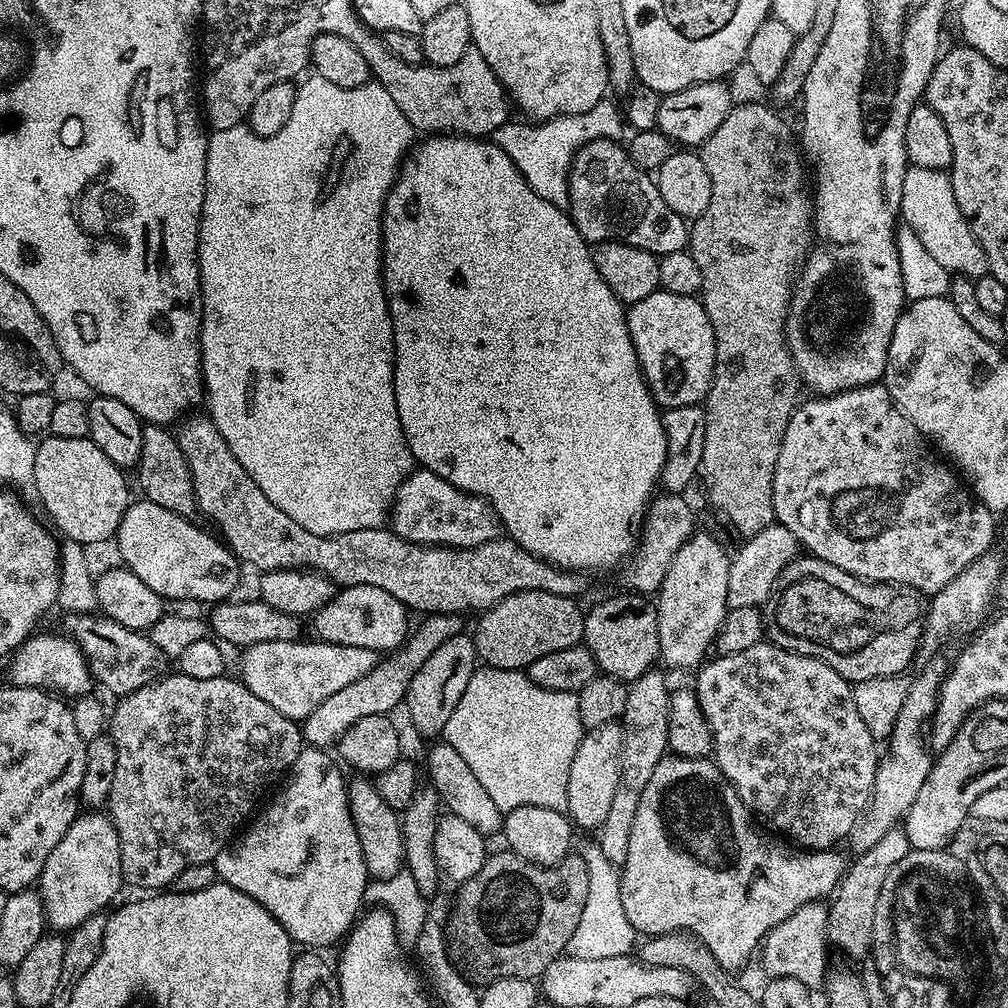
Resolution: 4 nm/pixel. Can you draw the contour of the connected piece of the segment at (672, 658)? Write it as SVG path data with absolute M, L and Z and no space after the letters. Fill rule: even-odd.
M693 531L678 554L674 554L654 600L658 618L659 659L665 660L672 668L696 670L705 663L729 610L730 552L710 533L700 531Z

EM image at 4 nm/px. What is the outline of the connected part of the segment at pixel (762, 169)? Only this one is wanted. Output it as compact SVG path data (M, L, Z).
M764 102L753 104L737 104L729 110L726 118L722 118L722 126L706 138L706 142L699 145L698 155L710 174L712 189L710 190L710 206L702 210L700 216L695 217L690 224L687 251L692 253L694 262L702 270L702 286L699 295L706 314L710 318L710 326L714 330L716 339L716 365L712 371L712 385L708 396L702 401L704 417L706 418L706 438L702 442L702 462L698 473L699 483L704 483L704 492L708 500L724 515L724 520L740 535L747 538L766 530L776 520L772 491L774 490L774 466L778 458L778 450L782 446L782 438L786 434L786 426L790 422L792 412L798 407L796 395L802 389L802 381L796 372L792 355L788 349L788 342L784 338L784 323L788 317L788 303L792 301L794 287L794 270L799 269L807 260L814 243L814 200L810 195L810 184L804 181L806 160L802 155L801 145L791 128L772 108L767 108Z

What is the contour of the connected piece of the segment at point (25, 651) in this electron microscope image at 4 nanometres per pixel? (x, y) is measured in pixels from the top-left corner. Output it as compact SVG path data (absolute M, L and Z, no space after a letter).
M33 634L16 649L11 657L12 665L8 668L8 676L13 688L42 688L61 698L75 698L89 695L93 691L92 672L88 669L86 658L72 637L40 636Z

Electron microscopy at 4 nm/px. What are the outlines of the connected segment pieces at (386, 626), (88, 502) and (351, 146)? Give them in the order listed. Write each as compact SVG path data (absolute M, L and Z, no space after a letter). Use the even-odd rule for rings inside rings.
M350 586L349 588L341 587L336 596L326 606L322 606L317 612L313 612L310 617L312 623L311 635L315 639L323 640L326 644L337 644L338 646L358 646L366 650L374 650L377 654L387 654L396 651L410 635L410 624L408 628L408 616L410 609L394 594L386 590L381 590L378 586Z
M45 435L36 446L34 458L34 492L40 495L48 516L60 527L61 537L73 540L85 546L100 544L103 540L111 541L116 535L118 526L126 514L130 503L128 484L124 481L125 473L94 442L87 438L62 438L61 436Z
M315 74L303 85L297 87L294 98L294 110L290 110L290 118L282 130L273 136L259 136L254 134L251 128L244 124L230 126L230 130L215 130L208 136L208 149L206 150L206 194L202 202L202 214L200 215L200 297L202 298L202 314L200 315L200 361L202 362L202 374L204 375L204 395L206 397L206 412L211 416L214 426L226 438L226 446L242 462L242 470L254 478L258 490L282 510L282 514L287 514L289 518L294 518L298 526L303 526L305 530L310 530L310 534L322 534L323 536L333 536L342 534L350 530L362 530L363 528L379 528L389 519L392 501L396 498L396 491L402 486L402 482L414 470L412 451L404 437L402 422L398 418L398 406L394 398L394 370L392 361L396 347L392 341L392 319L388 313L388 296L384 292L384 269L382 261L384 258L384 203L388 197L388 191L392 189L392 183L400 175L400 166L404 163L404 157L408 155L413 147L414 129L412 123L398 110L398 105L394 103L394 98L386 94L386 90L381 84L369 82L362 86L347 88L346 86L334 86L334 82L326 82L326 78Z

